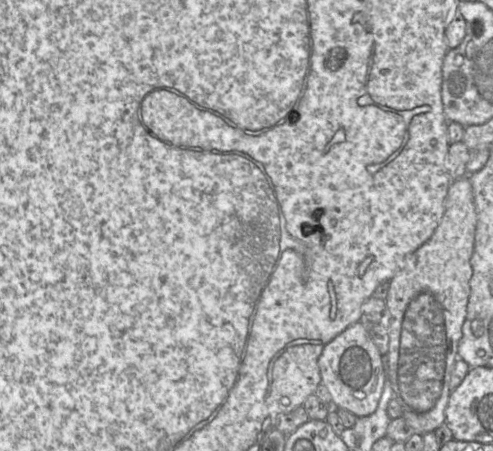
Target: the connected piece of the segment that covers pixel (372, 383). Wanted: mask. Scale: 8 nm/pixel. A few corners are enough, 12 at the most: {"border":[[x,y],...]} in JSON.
{"border":[[360,322],[318,364],[332,408],[375,412],[383,355]]}

